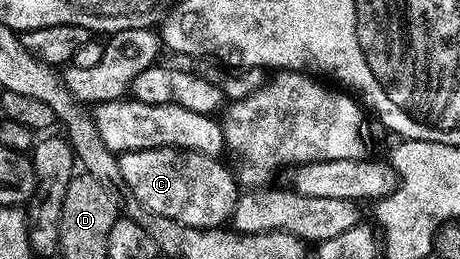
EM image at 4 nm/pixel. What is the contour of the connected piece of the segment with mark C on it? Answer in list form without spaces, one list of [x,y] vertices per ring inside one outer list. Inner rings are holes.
[[[173,146],[128,150],[119,155],[120,179],[127,193],[150,212],[178,220],[200,230],[220,228],[231,219],[238,189],[236,178],[220,163],[219,157],[207,158],[193,150],[176,150]]]

